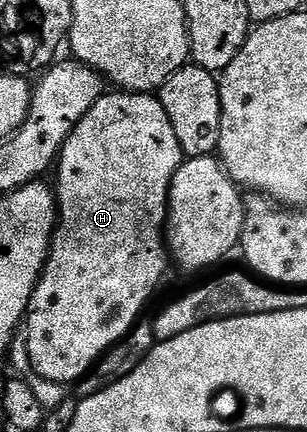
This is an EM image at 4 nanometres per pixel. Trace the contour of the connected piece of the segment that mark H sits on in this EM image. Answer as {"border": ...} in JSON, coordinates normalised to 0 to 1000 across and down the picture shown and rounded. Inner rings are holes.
{"border":[[[339,215],[287,262],[235,299],[202,338],[202,354],[182,377],[189,424],[182,421],[182,458],[189,463],[189,521],[176,528],[176,553],[163,560],[163,593],[137,637],[124,644],[117,669],[98,690],[98,711],[85,718],[78,741],[78,782],[114,863],[176,887],[235,891],[248,884],[368,794],[384,794],[436,757],[450,727],[476,711],[476,699],[502,683],[515,653],[541,637],[541,600],[547,609],[547,574],[541,567],[537,521],[554,495],[554,431],[560,410],[573,410],[580,384],[599,375],[593,338],[573,326],[573,299],[560,299],[560,280],[547,280],[547,262],[534,262],[524,227],[489,215]]]}

